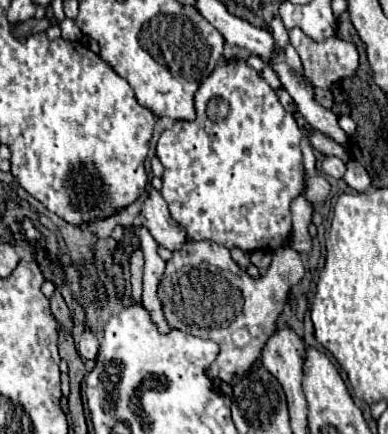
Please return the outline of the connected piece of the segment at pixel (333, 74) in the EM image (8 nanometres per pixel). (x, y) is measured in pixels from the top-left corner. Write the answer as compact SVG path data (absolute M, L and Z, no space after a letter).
M301 28L289 32L289 42L297 50L303 62L305 76L317 88L335 88L339 80L353 76L359 66L357 48L351 42L331 36L323 42L315 42Z

